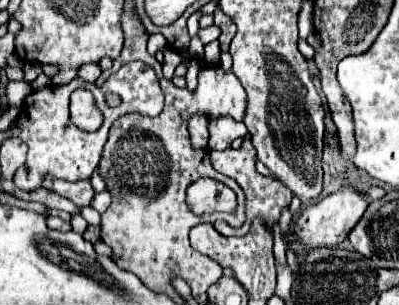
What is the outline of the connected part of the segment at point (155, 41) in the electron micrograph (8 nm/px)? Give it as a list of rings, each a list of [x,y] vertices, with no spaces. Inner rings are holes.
[[[160,33],[152,34],[149,36],[147,42],[147,50],[150,55],[155,56],[158,51],[169,49],[169,45],[164,36]]]

